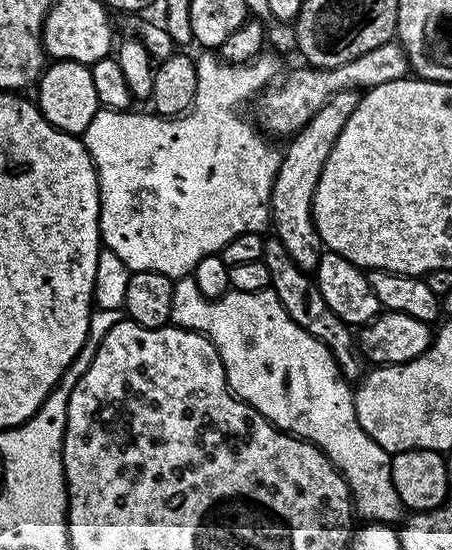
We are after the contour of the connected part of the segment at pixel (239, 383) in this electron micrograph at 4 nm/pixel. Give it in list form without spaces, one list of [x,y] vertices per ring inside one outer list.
[[[180,278],[174,283],[174,302],[170,306],[171,323],[178,328],[188,328],[207,336],[218,350],[224,363],[228,387],[239,400],[245,400],[250,407],[258,410],[281,432],[289,432],[299,440],[311,440],[321,448],[326,458],[338,469],[352,491],[352,507],[361,521],[395,525],[402,513],[398,490],[394,490],[392,477],[392,456],[358,422],[356,401],[349,381],[340,373],[332,352],[318,338],[314,338],[278,302],[270,290],[262,292],[233,292],[229,290],[216,300],[207,300],[191,278]]]

